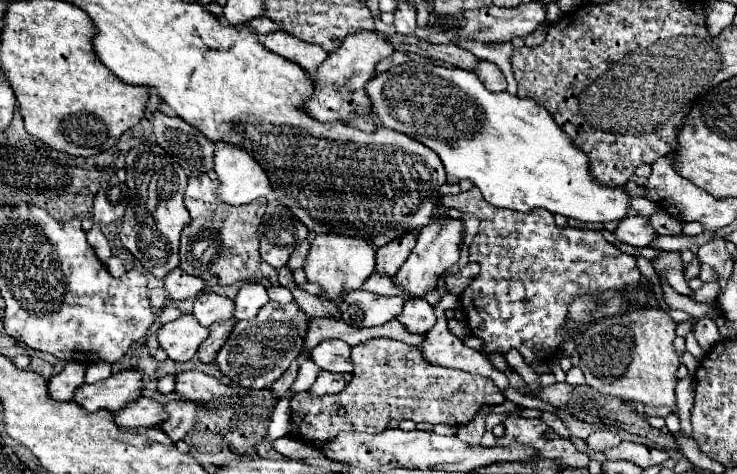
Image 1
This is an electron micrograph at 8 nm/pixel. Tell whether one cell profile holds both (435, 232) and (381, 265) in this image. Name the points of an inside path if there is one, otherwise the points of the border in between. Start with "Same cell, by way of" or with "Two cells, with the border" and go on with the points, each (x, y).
Two cells, with the border (392, 277), (400, 270), (400, 267), (410, 256), (412, 249), (416, 246), (419, 237), (418, 232)

